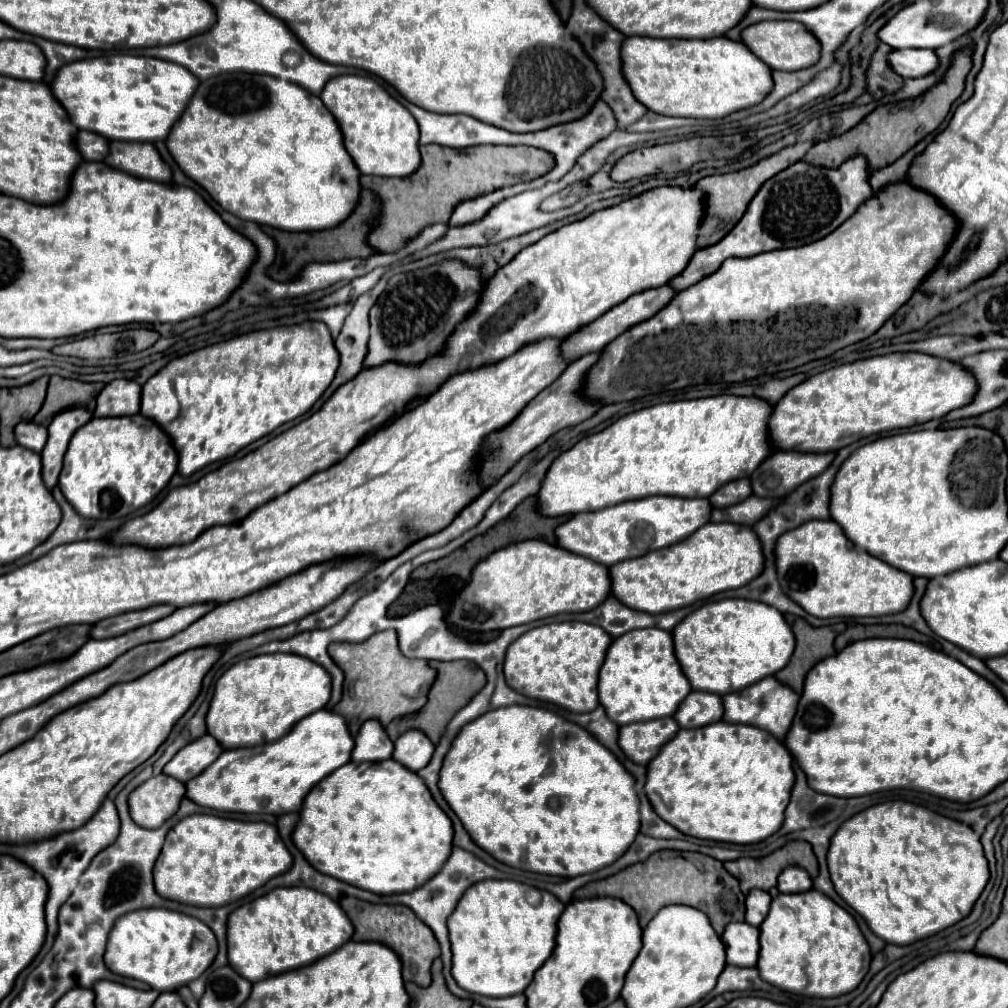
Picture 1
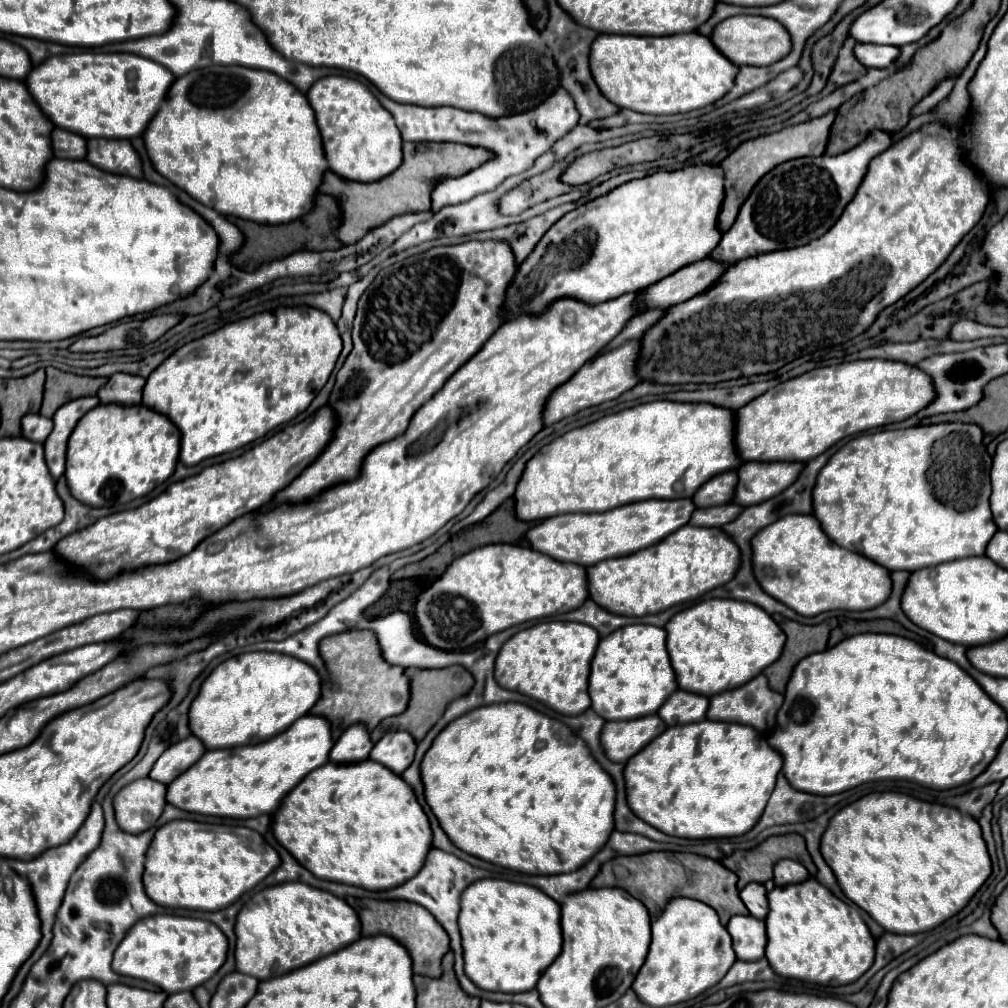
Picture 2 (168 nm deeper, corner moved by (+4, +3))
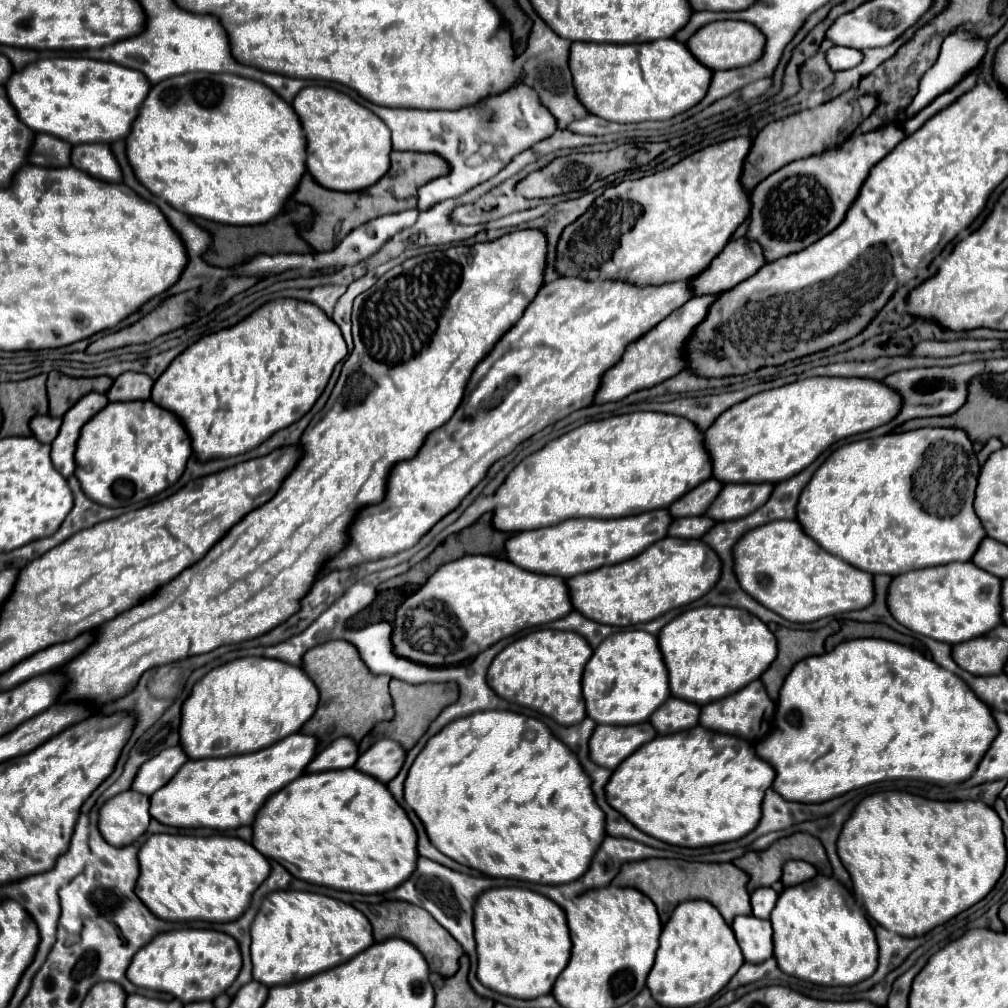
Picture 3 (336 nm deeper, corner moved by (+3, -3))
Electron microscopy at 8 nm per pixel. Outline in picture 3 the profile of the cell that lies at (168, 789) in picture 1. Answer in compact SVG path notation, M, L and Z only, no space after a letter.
M126 790L100 808L98 828L112 846L128 846L148 830L150 820L150 796Z

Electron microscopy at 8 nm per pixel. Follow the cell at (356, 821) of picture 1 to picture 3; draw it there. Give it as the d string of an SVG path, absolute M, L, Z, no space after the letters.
M354 768L302 774L284 786L284 790L276 792L274 798L268 798L268 802L260 808L260 814L256 814L252 828L252 844L256 850L260 850L266 858L274 858L292 876L310 884L360 894L380 894L400 886L400 882L406 882L416 868L418 836L406 810L392 798L384 782L368 774L360 774L360 770Z

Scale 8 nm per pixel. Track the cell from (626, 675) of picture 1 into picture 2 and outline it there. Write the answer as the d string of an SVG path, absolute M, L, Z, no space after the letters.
M631 624L601 638L591 662L591 708L603 720L633 720L655 714L677 690L675 674L665 648L665 630L649 624Z

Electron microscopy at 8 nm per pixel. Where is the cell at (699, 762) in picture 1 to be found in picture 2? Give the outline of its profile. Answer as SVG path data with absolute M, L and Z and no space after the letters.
M701 720L701 722L693 722L693 724L683 724L683 726L669 726L663 736L657 736L655 740L651 740L651 744L647 744L647 748L643 748L643 752L639 752L639 756L631 756L631 760L627 760L625 768L623 768L623 778L625 778L625 794L627 794L627 804L629 808L647 824L651 824L653 828L659 828L661 832L669 834L669 836L677 836L677 838L691 838L691 840L707 840L707 838L733 838L733 836L741 836L745 832L749 832L761 812L765 810L765 804L775 788L775 780L777 774L783 766L783 760L779 756L779 752L775 752L765 736L761 736L759 732L755 732L755 728L745 726L745 724L727 724L727 722L713 722L713 720Z

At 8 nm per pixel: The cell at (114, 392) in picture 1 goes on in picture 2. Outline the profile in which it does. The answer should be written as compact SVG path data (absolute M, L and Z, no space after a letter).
M113 374L107 384L97 392L101 404L141 404L141 392L145 386L143 376Z

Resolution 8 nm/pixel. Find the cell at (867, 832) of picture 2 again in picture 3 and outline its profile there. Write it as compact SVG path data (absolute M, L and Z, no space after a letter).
M880 792L864 798L844 822L836 842L842 866L852 880L856 902L886 930L914 938L948 922L980 902L998 882L1006 866L1002 822L984 802L936 802L906 792Z

